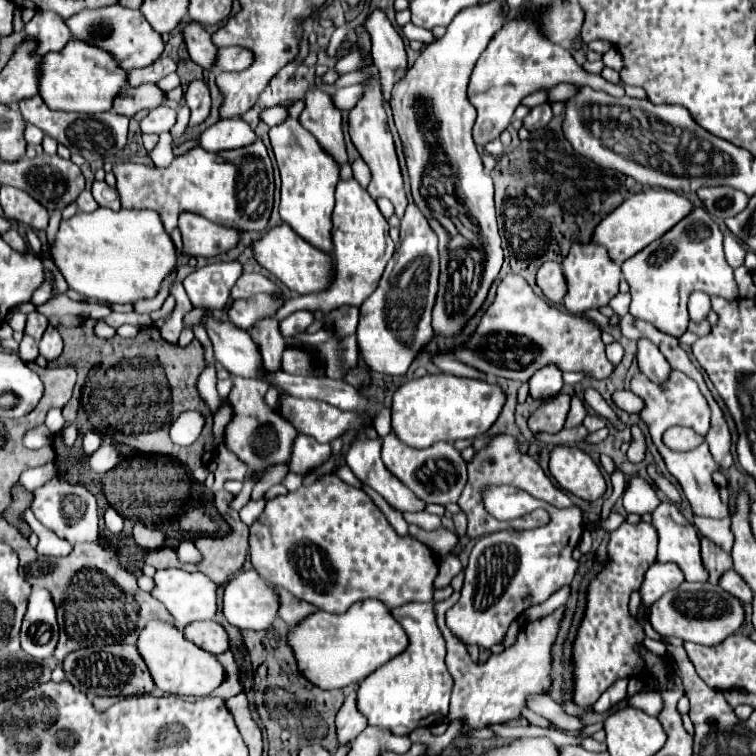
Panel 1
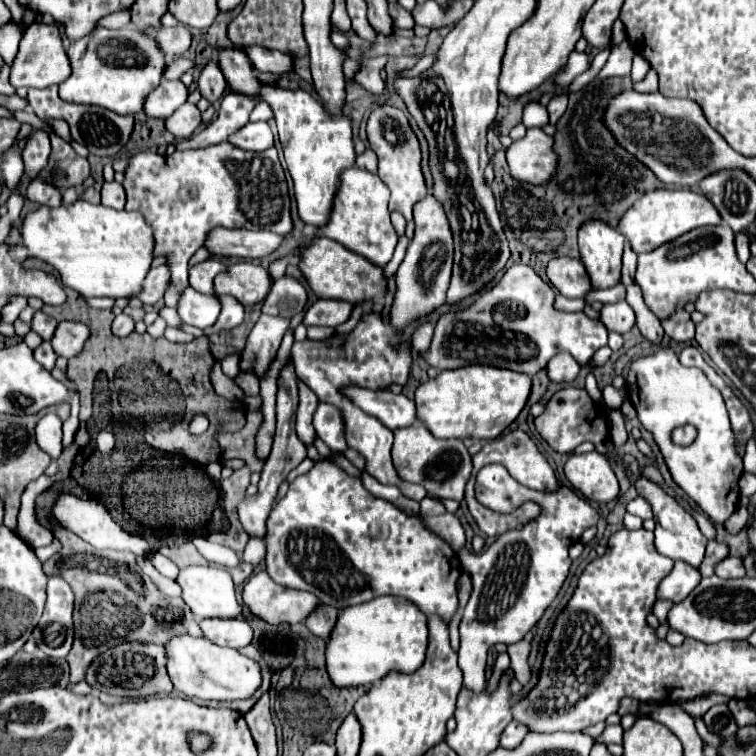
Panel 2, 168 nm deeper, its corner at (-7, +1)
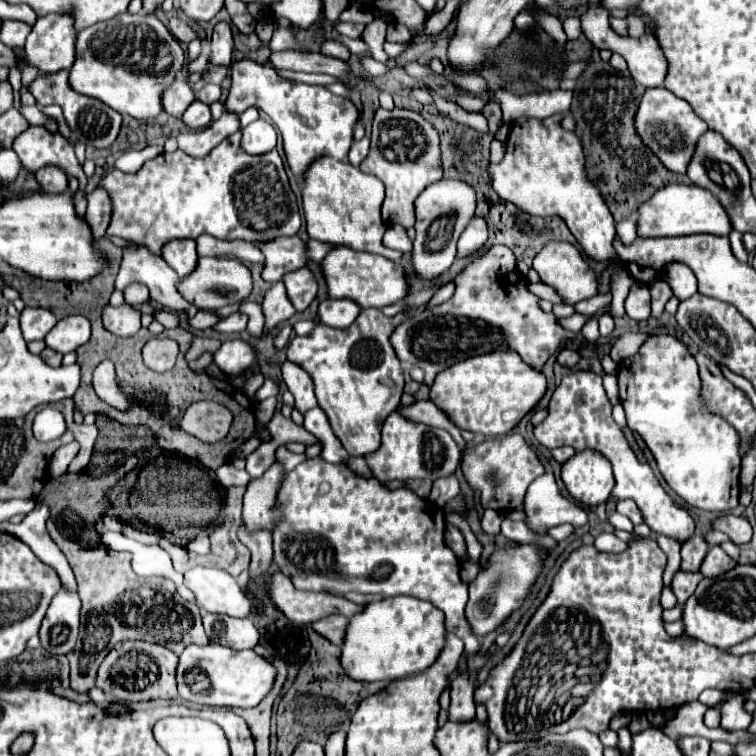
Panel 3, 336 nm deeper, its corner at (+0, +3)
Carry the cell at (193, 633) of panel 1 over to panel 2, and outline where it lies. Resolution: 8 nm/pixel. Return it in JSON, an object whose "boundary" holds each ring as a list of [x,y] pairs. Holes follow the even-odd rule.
{"boundary":[[[204,619],[200,627],[204,637],[216,645],[240,649],[252,641],[252,629],[244,619]]]}

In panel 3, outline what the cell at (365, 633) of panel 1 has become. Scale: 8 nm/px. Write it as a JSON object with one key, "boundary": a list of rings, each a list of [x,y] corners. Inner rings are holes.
{"boundary":[[[391,597],[371,603],[363,613],[351,617],[341,663],[357,681],[395,681],[429,669],[445,645],[445,617],[433,603],[417,597]]]}

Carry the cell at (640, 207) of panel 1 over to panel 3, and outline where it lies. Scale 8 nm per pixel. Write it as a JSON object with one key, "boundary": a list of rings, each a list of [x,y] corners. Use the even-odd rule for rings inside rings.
{"boundary":[[[673,183],[659,189],[647,203],[639,207],[637,217],[637,233],[643,237],[675,237],[675,235],[693,235],[693,233],[709,233],[709,235],[729,235],[733,225],[729,223],[727,211],[713,197],[713,193],[705,191],[705,187]]]}

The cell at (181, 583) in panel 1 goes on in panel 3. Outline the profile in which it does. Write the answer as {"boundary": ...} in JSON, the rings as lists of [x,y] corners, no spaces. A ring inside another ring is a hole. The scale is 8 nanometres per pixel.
{"boundary":[[[193,567],[185,573],[185,585],[195,593],[197,603],[209,613],[249,617],[251,603],[235,577],[217,567]]]}

